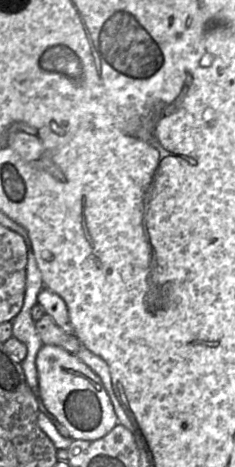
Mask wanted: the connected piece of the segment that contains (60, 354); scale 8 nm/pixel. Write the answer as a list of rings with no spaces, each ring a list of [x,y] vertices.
[[[43,345],[36,356],[36,368],[43,404],[67,430],[69,438],[95,441],[117,425],[117,415],[101,379],[75,354],[57,346]]]

